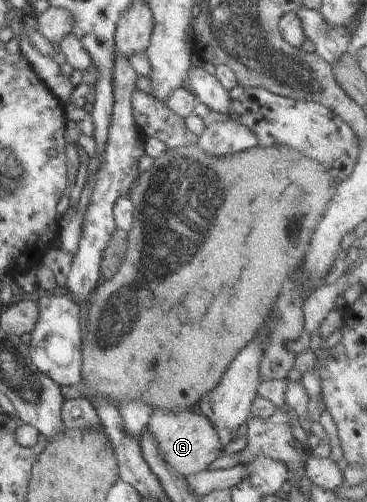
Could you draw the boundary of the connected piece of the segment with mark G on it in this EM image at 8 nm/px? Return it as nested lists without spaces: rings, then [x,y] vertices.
[[[156,409],[151,414],[148,430],[154,437],[162,461],[168,469],[186,478],[188,475],[204,472],[218,457],[222,457],[222,443],[212,423],[198,410],[164,411]]]

